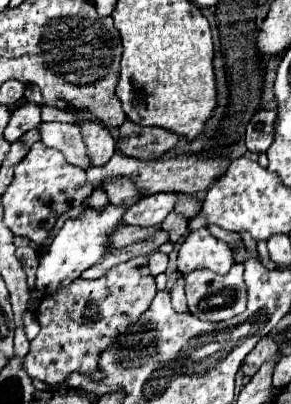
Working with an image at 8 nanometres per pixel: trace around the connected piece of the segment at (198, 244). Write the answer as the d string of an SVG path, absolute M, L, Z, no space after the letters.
M200 227L186 235L178 251L178 271L208 269L214 273L228 273L234 265L232 249L228 243L210 235L206 227Z

